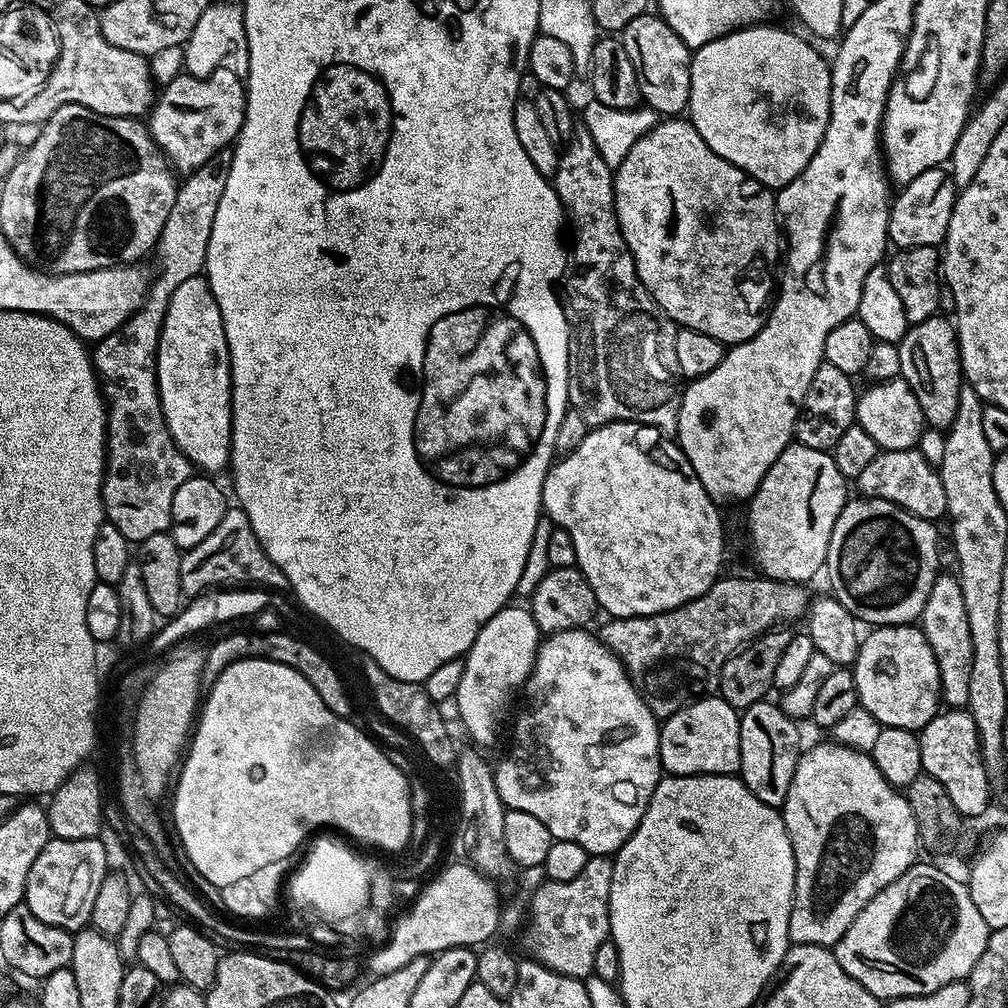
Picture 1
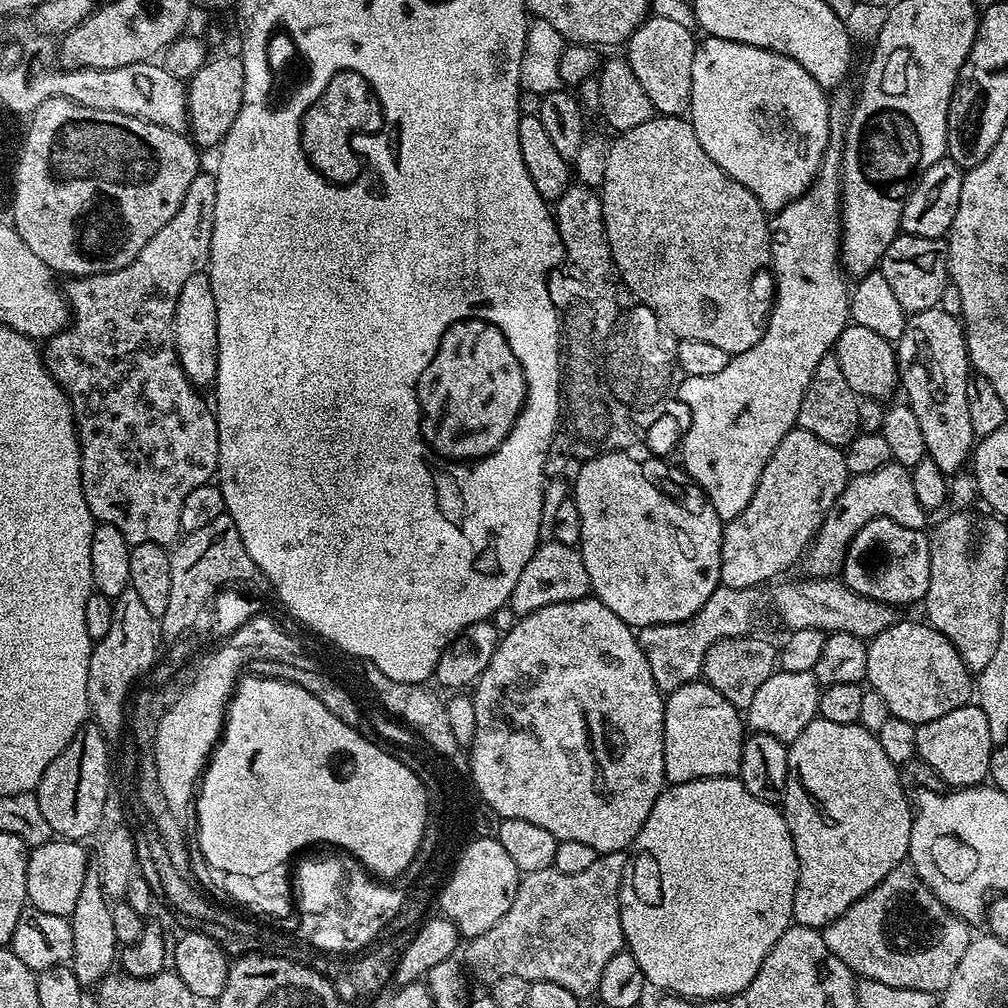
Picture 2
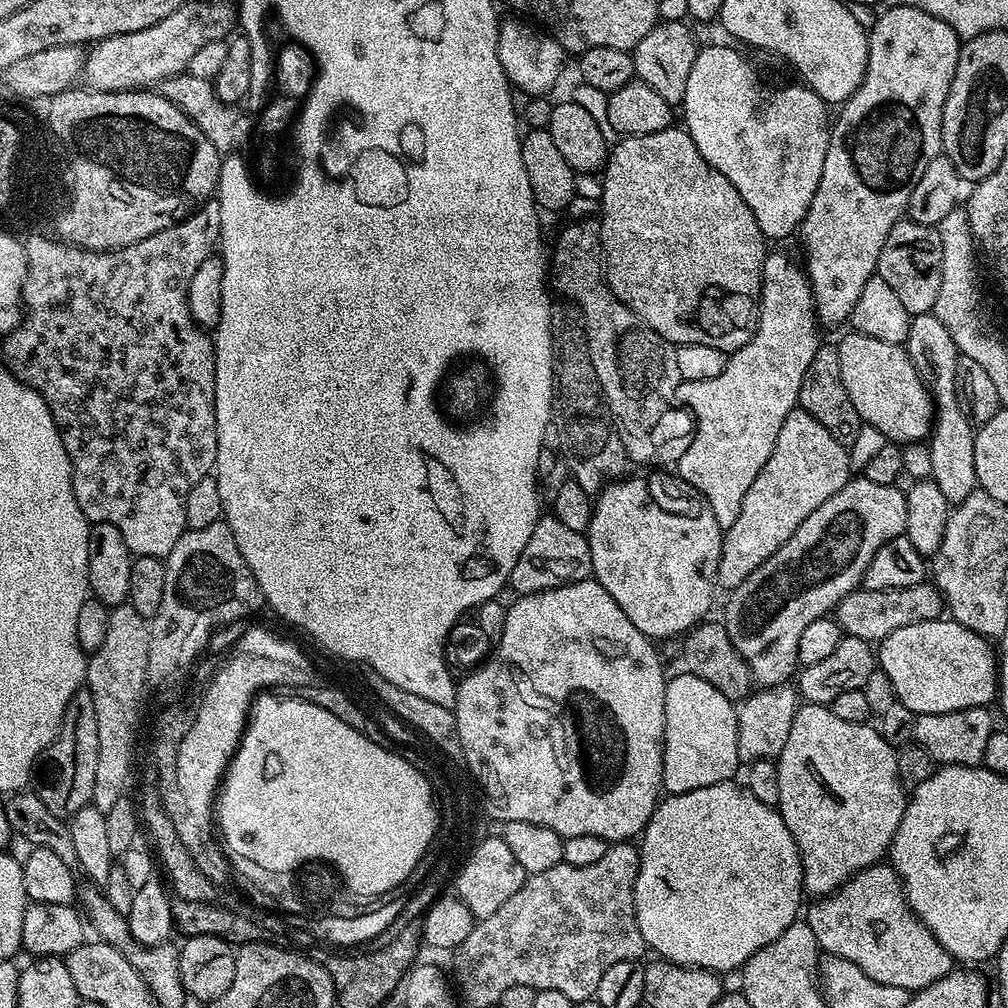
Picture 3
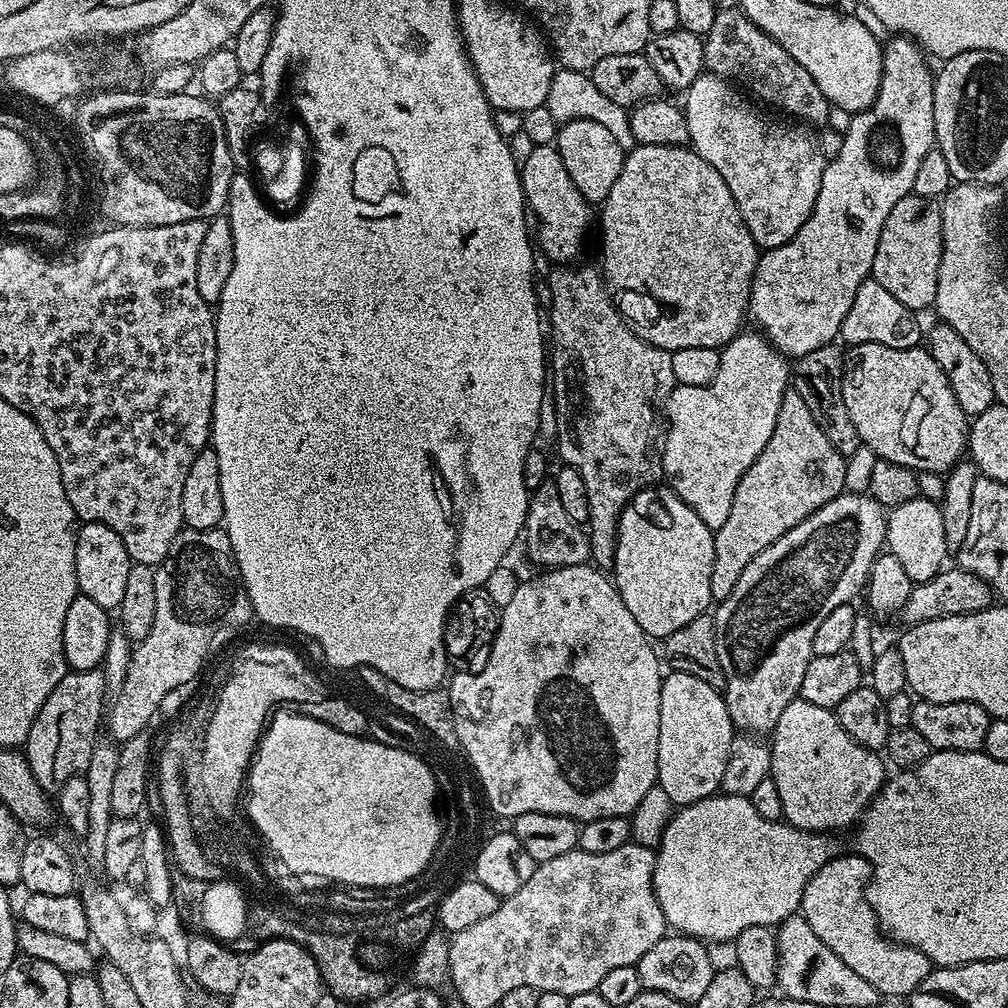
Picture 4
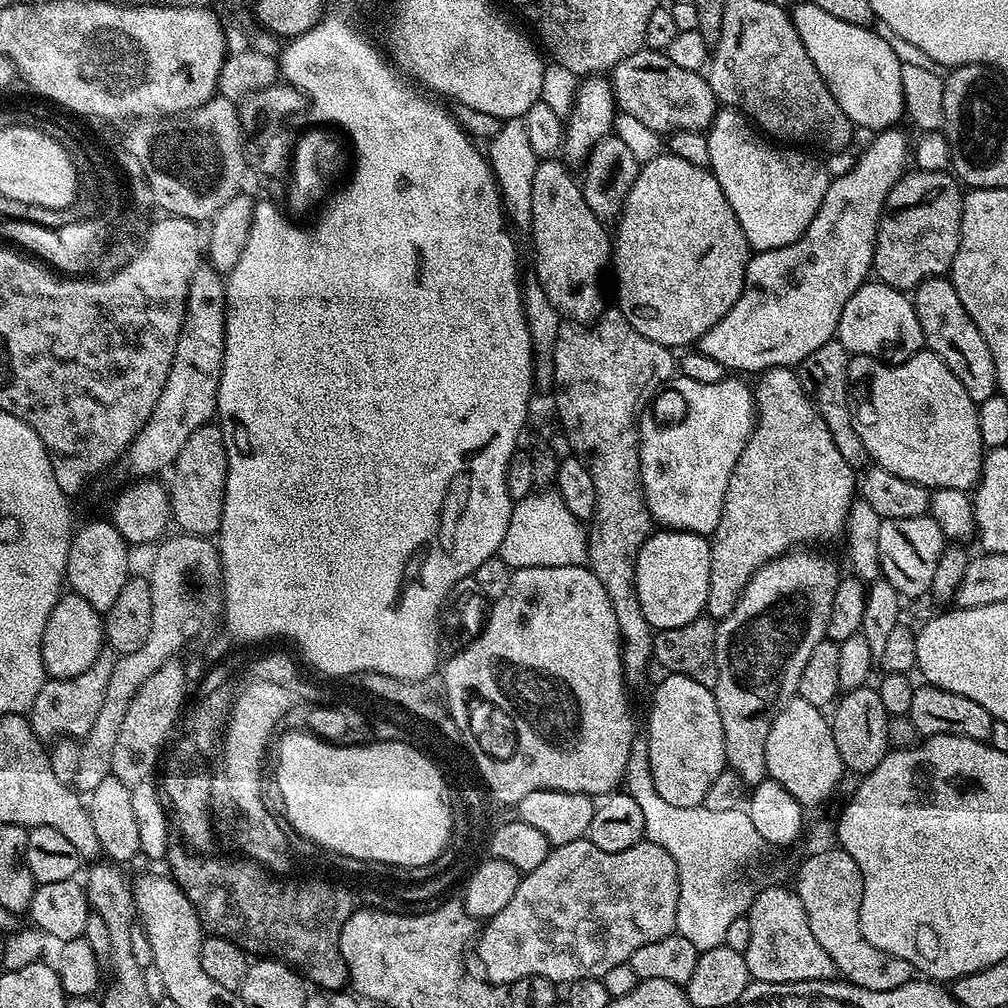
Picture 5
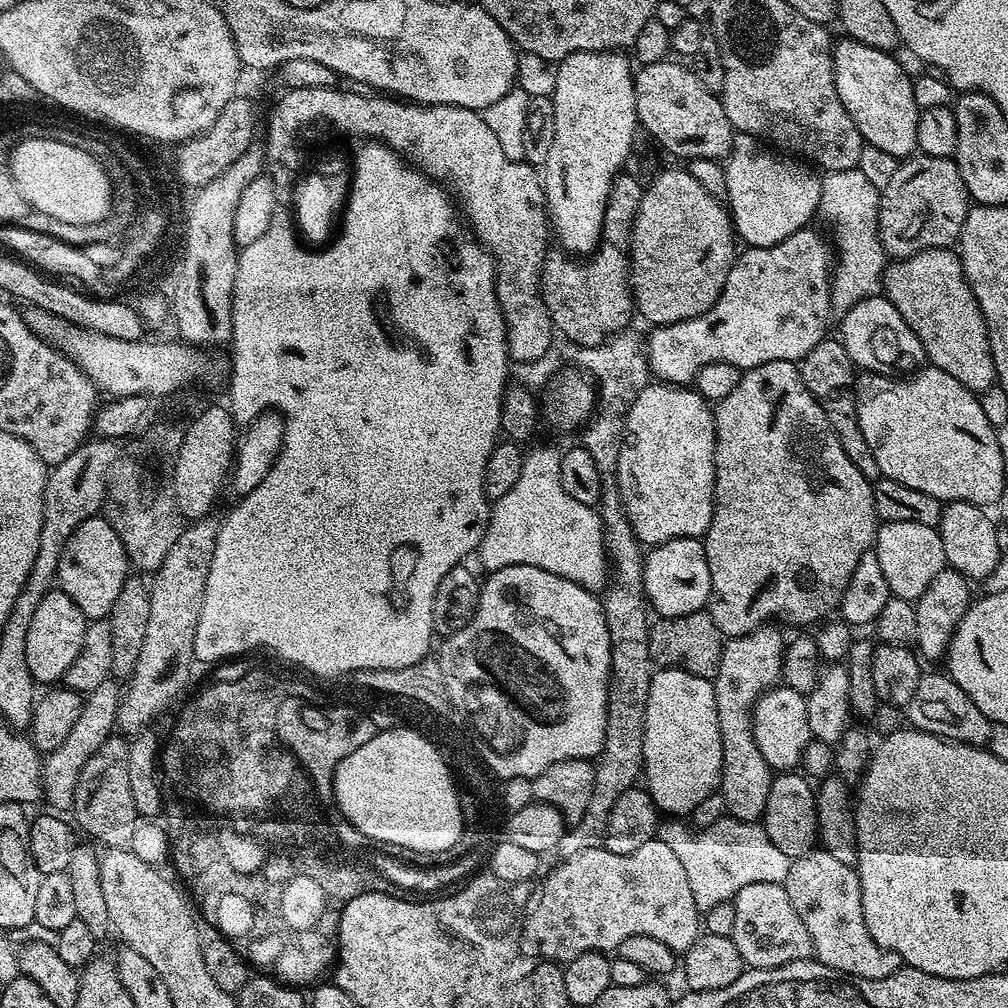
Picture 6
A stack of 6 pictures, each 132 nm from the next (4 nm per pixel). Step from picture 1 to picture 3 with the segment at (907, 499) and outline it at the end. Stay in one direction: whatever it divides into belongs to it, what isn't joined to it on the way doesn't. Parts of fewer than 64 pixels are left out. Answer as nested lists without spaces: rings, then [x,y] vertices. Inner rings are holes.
[[[862,474],[849,479],[848,484],[842,486],[842,490],[838,490],[838,494],[834,494],[834,498],[826,498],[826,502],[822,502],[822,506],[818,506],[818,510],[814,510],[814,514],[810,514],[810,518],[806,518],[798,526],[798,530],[794,530],[794,534],[790,534],[790,538],[774,555],[770,558],[766,558],[766,562],[762,562],[762,566],[755,568],[750,574],[750,578],[746,578],[746,582],[742,582],[737,588],[733,588],[727,593],[728,605],[725,606],[724,617],[722,617],[724,629],[730,634],[730,642],[734,642],[734,650],[738,650],[738,654],[742,654],[742,658],[750,670],[753,681],[755,681],[761,689],[772,688],[776,685],[787,685],[789,681],[797,675],[798,638],[802,634],[802,630],[806,630],[806,626],[810,626],[810,622],[814,622],[818,618],[829,615],[829,613],[835,609],[836,604],[840,602],[842,598],[846,598],[846,594],[850,594],[855,588],[861,587],[864,579],[864,572],[870,566],[870,562],[874,558],[876,551],[886,542],[896,540],[899,536],[903,536],[907,533],[906,495],[903,491],[899,492],[898,489],[899,487],[897,487],[896,484],[870,482]]]

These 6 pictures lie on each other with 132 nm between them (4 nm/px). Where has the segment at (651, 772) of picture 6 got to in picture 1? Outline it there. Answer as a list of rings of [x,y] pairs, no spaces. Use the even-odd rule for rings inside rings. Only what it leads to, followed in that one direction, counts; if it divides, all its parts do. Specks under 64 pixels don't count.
[[[719,695],[707,696],[681,706],[660,724],[660,767],[669,776],[726,776],[740,767],[740,717],[737,709],[731,708]]]

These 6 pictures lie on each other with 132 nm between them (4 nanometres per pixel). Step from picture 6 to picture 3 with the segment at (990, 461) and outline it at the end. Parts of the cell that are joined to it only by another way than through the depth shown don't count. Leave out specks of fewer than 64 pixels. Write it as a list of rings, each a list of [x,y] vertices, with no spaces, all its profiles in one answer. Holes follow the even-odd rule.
[[[849,331],[847,335],[841,338],[840,344],[835,345],[835,349],[838,366],[842,366],[842,386],[846,386],[846,394],[850,394],[850,402],[854,402],[854,410],[858,410],[861,421],[880,430],[886,440],[894,444],[903,446],[927,441],[932,430],[934,405],[914,362],[910,362],[907,347],[882,342],[861,332]]]

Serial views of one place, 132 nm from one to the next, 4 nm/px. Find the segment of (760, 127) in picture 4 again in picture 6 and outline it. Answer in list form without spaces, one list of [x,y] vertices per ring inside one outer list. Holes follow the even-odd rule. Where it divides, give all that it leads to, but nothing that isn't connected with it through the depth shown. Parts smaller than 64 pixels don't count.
[[[740,134],[732,142],[732,150],[726,159],[724,169],[728,191],[726,207],[732,217],[732,227],[737,237],[747,247],[769,248],[813,223],[812,216],[814,220],[820,207],[821,177],[807,163],[769,150],[754,136]]]

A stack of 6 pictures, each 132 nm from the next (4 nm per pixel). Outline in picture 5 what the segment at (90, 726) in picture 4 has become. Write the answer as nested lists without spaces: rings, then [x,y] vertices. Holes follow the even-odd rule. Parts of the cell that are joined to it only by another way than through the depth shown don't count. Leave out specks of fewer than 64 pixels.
[[[105,646],[90,670],[82,670],[82,674],[65,680],[45,679],[42,690],[38,690],[38,698],[34,698],[32,707],[26,713],[26,719],[39,740],[55,742],[61,738],[82,738],[86,735],[98,718],[98,710],[102,710],[106,685],[110,682],[116,658],[117,653]]]

